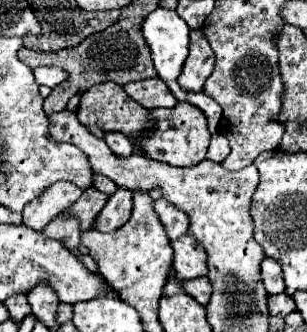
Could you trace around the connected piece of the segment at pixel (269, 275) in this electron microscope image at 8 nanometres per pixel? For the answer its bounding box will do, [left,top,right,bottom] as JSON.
[261,257,285,295]

